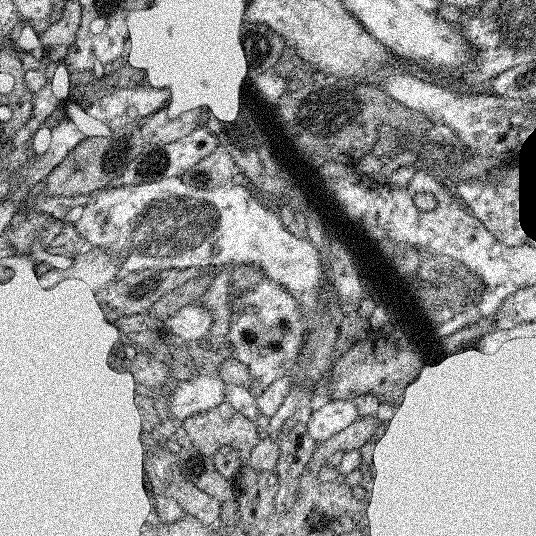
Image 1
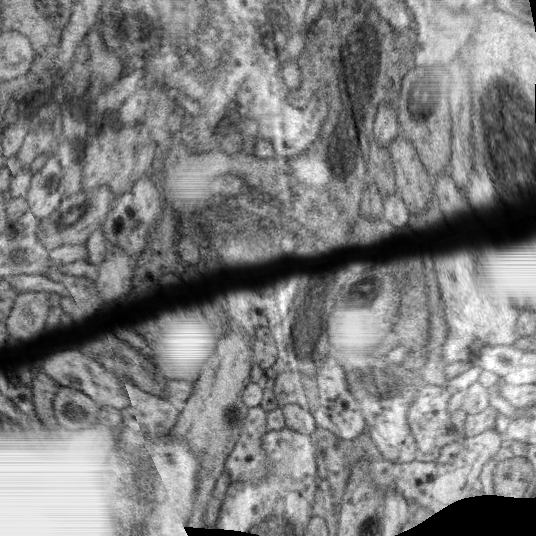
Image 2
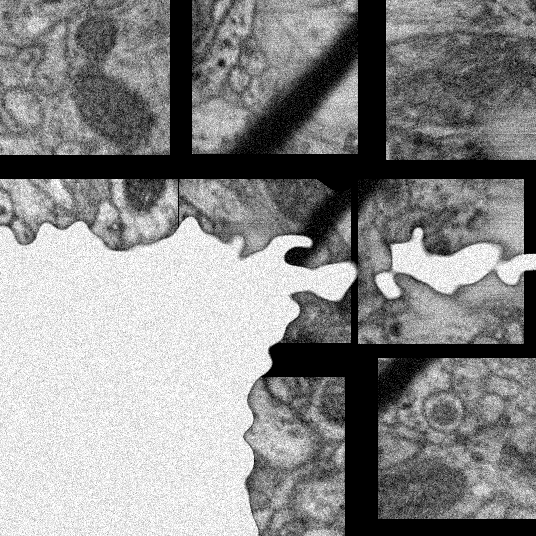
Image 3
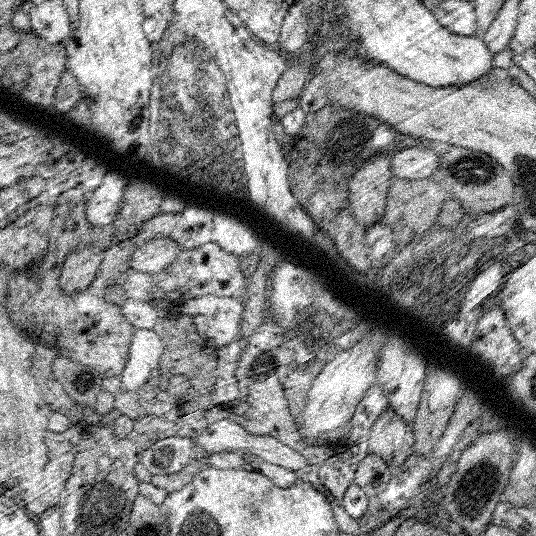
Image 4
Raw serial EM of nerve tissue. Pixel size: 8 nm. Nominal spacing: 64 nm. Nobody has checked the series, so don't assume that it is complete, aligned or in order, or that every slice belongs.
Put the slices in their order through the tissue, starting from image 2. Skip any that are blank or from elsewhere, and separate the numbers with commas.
2, 1, 3, 4

